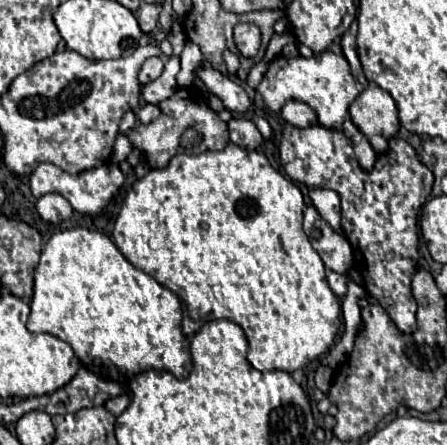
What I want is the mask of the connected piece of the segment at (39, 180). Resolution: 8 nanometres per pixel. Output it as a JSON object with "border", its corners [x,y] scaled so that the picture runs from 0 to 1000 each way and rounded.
{"border":[[[96,364],[78,378],[78,387],[69,391],[65,400],[65,418],[69,418],[69,431],[78,445],[96,440],[96,436],[110,436],[110,431],[128,431],[136,440],[145,440],[154,449],[154,458],[181,476],[181,481],[217,481],[226,476],[253,445],[253,436],[275,418],[275,391],[266,382],[262,369],[244,369],[244,373],[221,373],[221,378],[208,378],[208,382],[190,382],[190,387],[177,387],[177,391],[150,391],[145,382],[128,378],[123,369],[114,364]]]}

